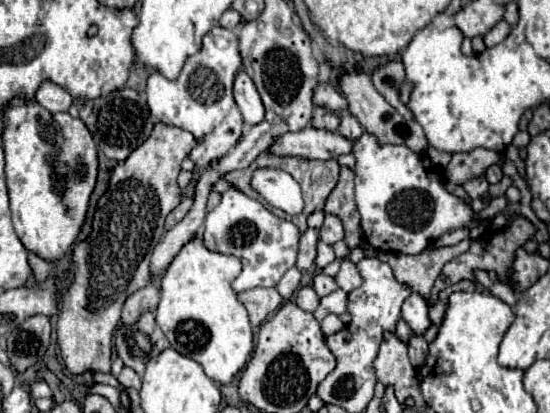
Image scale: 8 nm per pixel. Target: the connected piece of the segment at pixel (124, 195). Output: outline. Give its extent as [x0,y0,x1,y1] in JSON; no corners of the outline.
[57,123,197,375]

